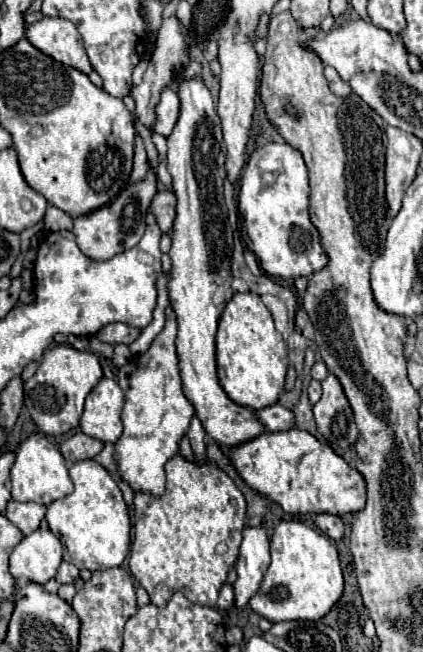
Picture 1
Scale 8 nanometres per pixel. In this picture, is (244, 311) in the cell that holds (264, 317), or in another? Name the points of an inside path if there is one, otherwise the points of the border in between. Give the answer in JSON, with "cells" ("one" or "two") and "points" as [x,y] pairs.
{"cells":"one","points":[[246,315]]}

